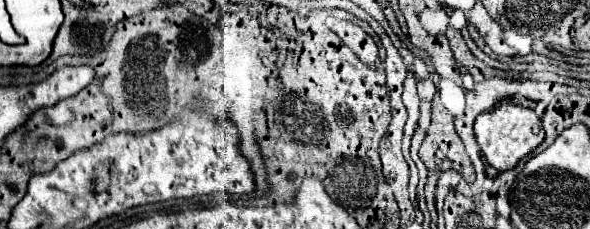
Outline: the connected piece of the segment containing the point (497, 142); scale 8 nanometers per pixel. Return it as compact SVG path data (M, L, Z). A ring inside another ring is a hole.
M499 103L491 111L479 115L475 119L475 135L487 163L497 171L513 169L523 157L533 153L545 139L541 119L533 109L525 109L513 103Z

